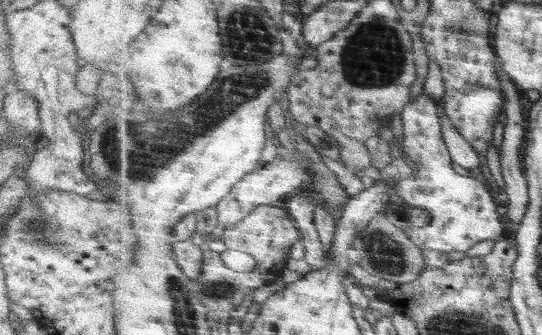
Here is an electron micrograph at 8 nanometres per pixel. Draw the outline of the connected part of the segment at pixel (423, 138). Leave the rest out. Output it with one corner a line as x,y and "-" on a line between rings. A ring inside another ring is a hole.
422,94
411,102
403,111
404,137
403,146
396,139
392,142
392,153
398,159
409,157
415,164
414,176
402,180
395,194
395,205
400,208
403,219
408,223
405,231
423,250
435,249
439,252
470,251
480,241
503,239
504,223
498,213
498,203
486,184
468,175
454,171
452,155
444,142
443,123
436,100
431,95
-
425,208
432,217
432,222
423,227
416,227
408,220
408,209

